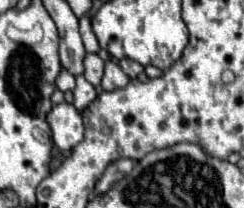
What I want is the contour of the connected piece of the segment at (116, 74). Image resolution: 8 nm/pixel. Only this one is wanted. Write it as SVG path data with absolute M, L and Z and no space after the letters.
M108 60L108 62L106 62L106 72L104 72L104 78L102 78L100 88L106 90L106 92L110 92L110 90L124 88L128 82L130 82L130 78L120 70L120 66L114 64L112 60Z

